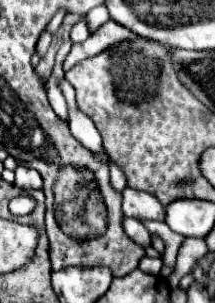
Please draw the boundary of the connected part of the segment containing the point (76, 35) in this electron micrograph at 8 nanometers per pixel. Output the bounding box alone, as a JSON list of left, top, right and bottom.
[70,19,90,43]

